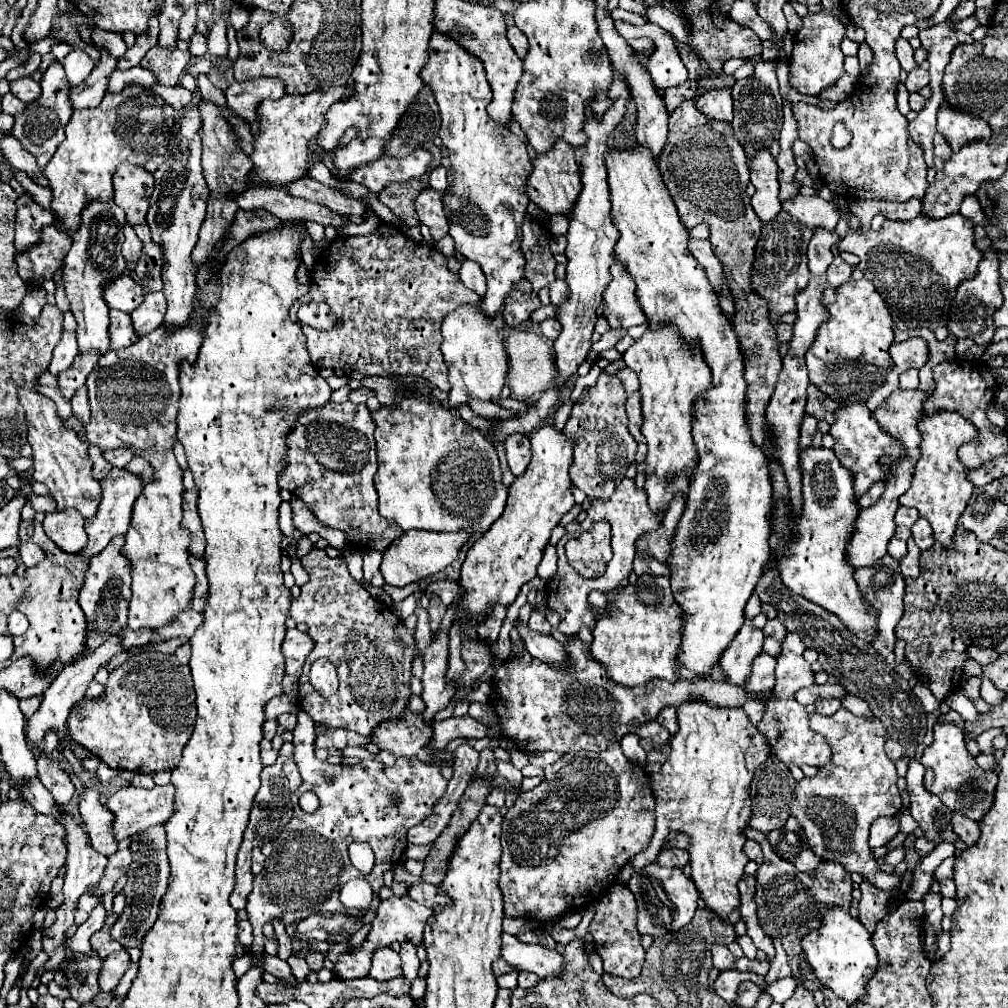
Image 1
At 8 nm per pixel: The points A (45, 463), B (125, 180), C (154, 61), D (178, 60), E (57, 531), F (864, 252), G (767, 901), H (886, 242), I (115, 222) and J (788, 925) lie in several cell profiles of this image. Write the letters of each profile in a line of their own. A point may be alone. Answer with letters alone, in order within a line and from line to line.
A
B
C D
E
F H
G J
I

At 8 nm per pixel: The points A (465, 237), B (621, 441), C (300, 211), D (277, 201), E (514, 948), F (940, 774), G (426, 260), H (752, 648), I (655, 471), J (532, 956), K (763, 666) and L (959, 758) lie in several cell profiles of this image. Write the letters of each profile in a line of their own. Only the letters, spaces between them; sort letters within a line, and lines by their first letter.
A
B
C D
E J
F L
G
H
I
K

